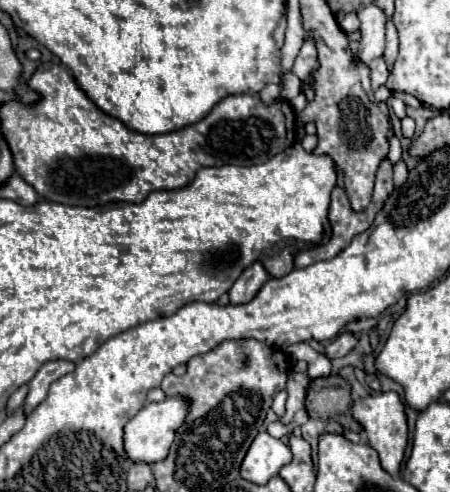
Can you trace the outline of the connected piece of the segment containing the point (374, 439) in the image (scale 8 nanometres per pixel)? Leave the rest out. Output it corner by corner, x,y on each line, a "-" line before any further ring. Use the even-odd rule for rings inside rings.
380,392
374,396
360,398
352,404
352,414
364,426
368,434
368,444
378,452
382,468
392,476
398,476
400,464
404,460
404,450
408,444
408,418
400,396
396,392

